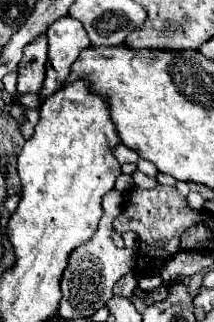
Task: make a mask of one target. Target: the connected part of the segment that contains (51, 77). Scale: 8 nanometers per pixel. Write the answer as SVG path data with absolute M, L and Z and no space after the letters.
M69 16L55 20L47 28L47 38L49 38L49 58L47 58L45 84L39 90L41 98L51 96L65 84L71 72L71 64L79 58L79 54L85 48L91 46L87 32L83 30L83 24Z

